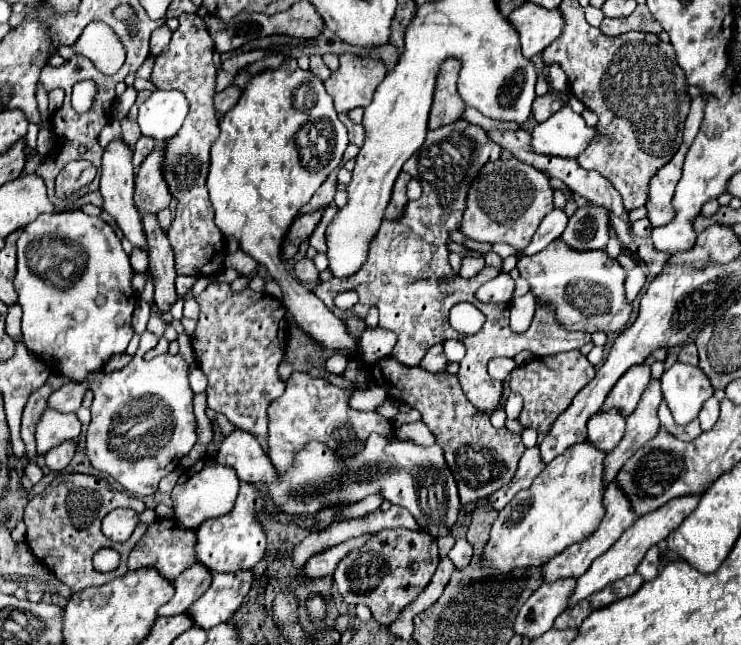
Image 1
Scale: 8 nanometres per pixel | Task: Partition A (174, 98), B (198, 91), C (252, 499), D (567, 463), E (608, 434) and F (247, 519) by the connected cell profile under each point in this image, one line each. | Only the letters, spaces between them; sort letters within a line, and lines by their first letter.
A
B
C F
D
E

